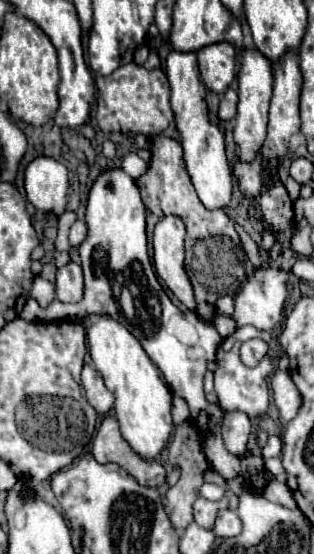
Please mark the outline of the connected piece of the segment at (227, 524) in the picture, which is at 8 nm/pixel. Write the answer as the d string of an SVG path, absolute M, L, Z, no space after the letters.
M220 510L212 532L216 536L220 536L220 538L238 536L242 532L242 522L240 522L240 518L238 518L238 514L234 510Z

